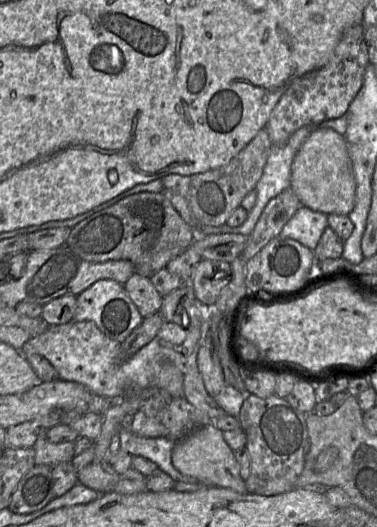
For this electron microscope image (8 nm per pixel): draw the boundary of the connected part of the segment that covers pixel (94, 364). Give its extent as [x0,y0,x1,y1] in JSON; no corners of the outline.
[20,298,211,400]

